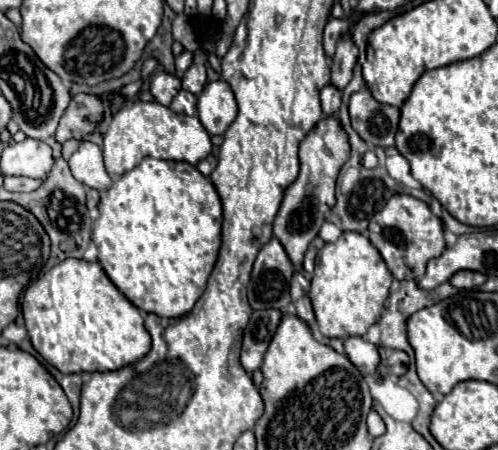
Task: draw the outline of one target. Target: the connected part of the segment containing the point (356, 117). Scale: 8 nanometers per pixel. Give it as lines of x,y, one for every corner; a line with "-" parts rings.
359,90
349,100
351,126
371,146
393,146
399,124
399,108
377,102
369,90

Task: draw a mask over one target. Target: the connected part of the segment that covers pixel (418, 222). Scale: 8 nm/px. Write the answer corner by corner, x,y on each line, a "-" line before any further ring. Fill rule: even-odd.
395,194
369,224
369,240
383,256
387,268
397,280
419,280
431,258
445,250
443,224
429,206
409,194

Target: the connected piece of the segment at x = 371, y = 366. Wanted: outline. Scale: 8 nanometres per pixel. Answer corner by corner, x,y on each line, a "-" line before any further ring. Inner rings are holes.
351,336
345,340
345,354
363,374
373,374
377,364
379,364
377,346
365,342
359,336

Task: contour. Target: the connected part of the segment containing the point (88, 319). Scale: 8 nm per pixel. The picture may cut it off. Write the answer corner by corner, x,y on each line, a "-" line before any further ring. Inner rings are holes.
77,258
59,262
25,290
21,310
33,348
63,374
119,370
135,364
151,350
151,336
143,326
141,312
115,288
99,262
85,262

